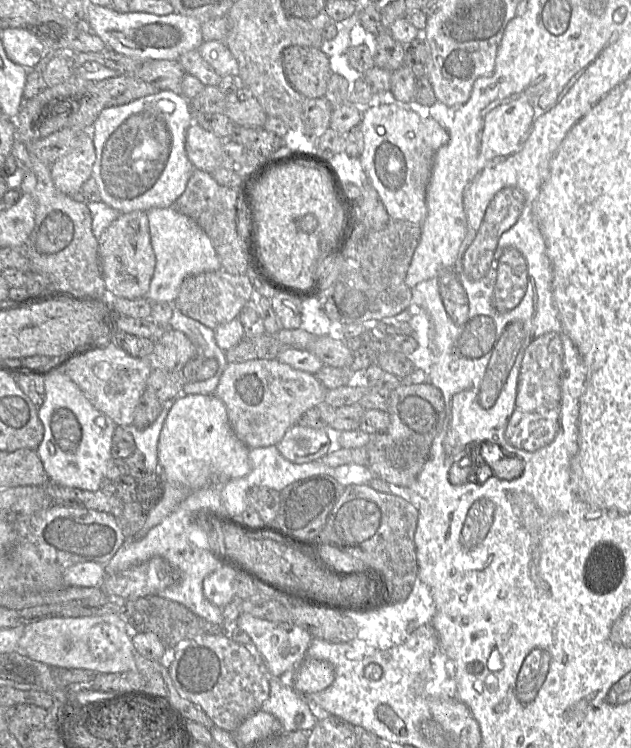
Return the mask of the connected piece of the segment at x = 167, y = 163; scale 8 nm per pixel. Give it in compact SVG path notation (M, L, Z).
M158 91L127 104L103 109L91 128L96 153L91 177L97 183L102 202L120 213L172 207L194 170L185 150L186 132L191 124L189 100L172 91Z

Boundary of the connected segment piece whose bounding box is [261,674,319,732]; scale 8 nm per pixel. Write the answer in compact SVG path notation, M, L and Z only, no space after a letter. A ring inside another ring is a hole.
M292 674L287 677L269 676L269 696L261 710L276 717L281 730L286 732L312 730L319 720L311 713L306 697L292 687ZM297 715L303 716L302 722L296 722Z

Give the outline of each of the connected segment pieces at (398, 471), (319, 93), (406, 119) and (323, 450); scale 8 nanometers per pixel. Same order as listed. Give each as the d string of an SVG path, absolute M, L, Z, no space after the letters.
M429 381L412 385L400 384L387 396L390 423L386 429L369 434L370 441L366 445L367 467L388 484L410 487L429 460L432 443L442 428L445 419L444 397Z
M291 45L282 51L282 65L288 82L308 99L325 97L335 62L313 47Z
M396 104L361 109L359 127L364 137L364 149L359 160L369 183L377 191L391 219L422 224L428 213L426 190L435 156L448 143L448 132L428 112L417 113Z
M298 424L289 428L276 445L290 462L304 464L321 459L331 451L334 437L328 429L314 429Z

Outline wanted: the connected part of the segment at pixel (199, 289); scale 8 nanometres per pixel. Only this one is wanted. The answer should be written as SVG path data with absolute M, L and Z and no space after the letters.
M223 269L186 277L173 305L184 315L215 330L236 318L246 302L252 298L253 285L246 274L233 275Z

